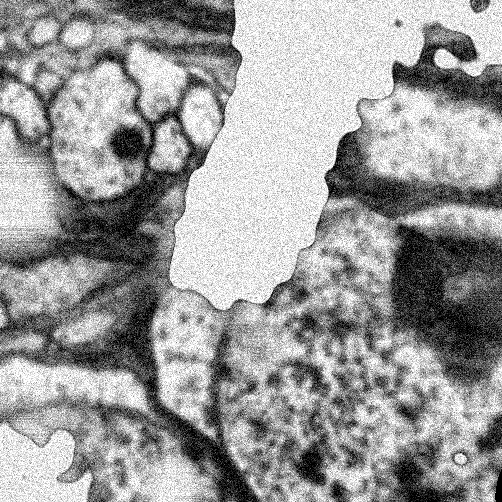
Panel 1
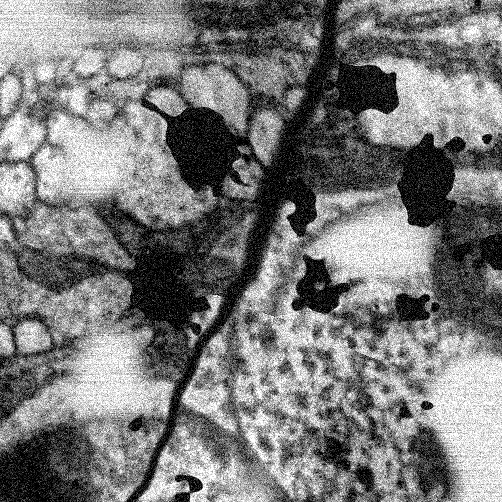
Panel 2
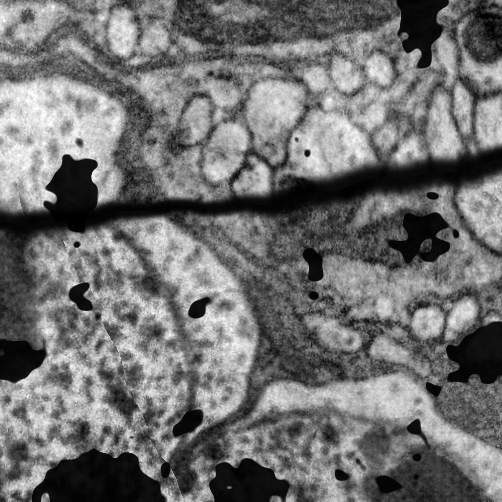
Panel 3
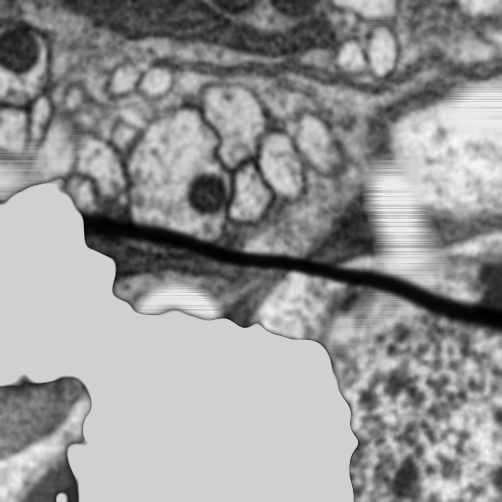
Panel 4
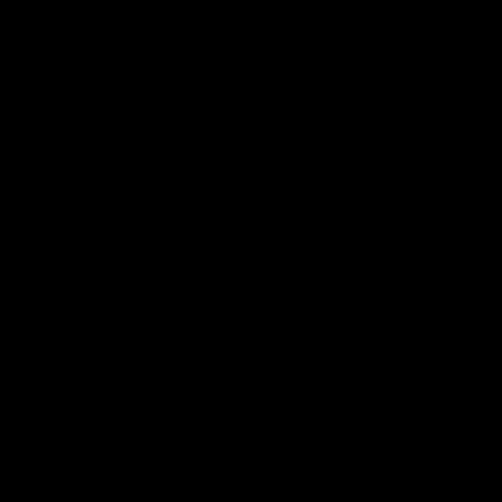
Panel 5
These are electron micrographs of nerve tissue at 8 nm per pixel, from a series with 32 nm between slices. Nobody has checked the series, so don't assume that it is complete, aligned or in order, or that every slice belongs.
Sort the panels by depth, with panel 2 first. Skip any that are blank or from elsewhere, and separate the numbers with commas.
2, 1, 4, 3

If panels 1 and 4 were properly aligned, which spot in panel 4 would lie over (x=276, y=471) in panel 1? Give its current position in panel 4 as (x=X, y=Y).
(x=370, y=493)

